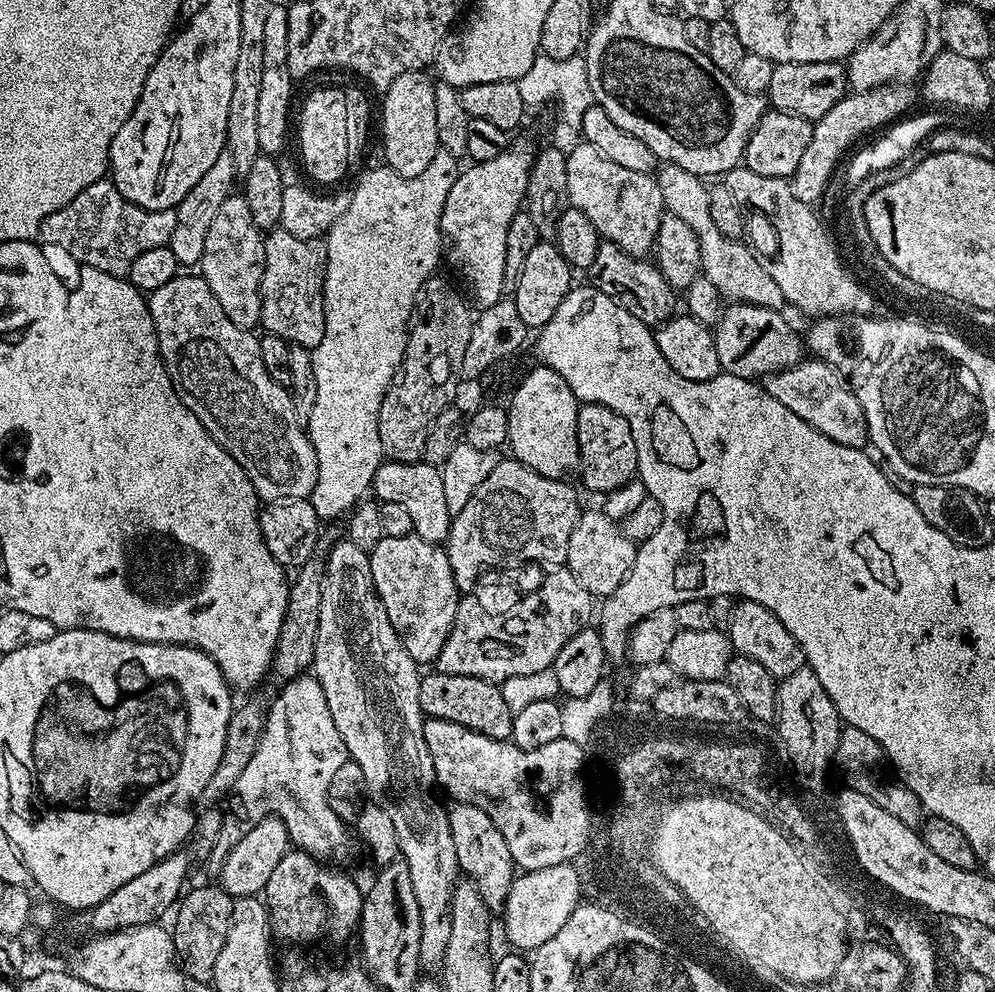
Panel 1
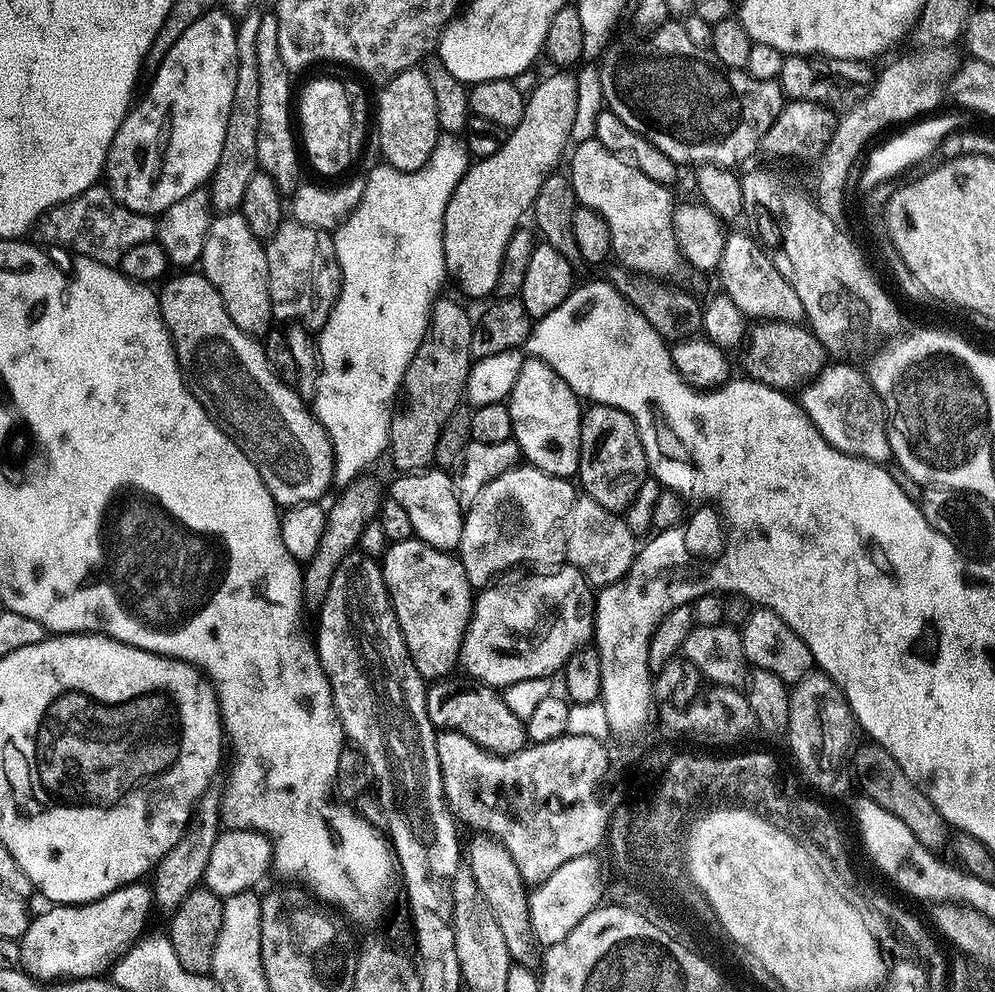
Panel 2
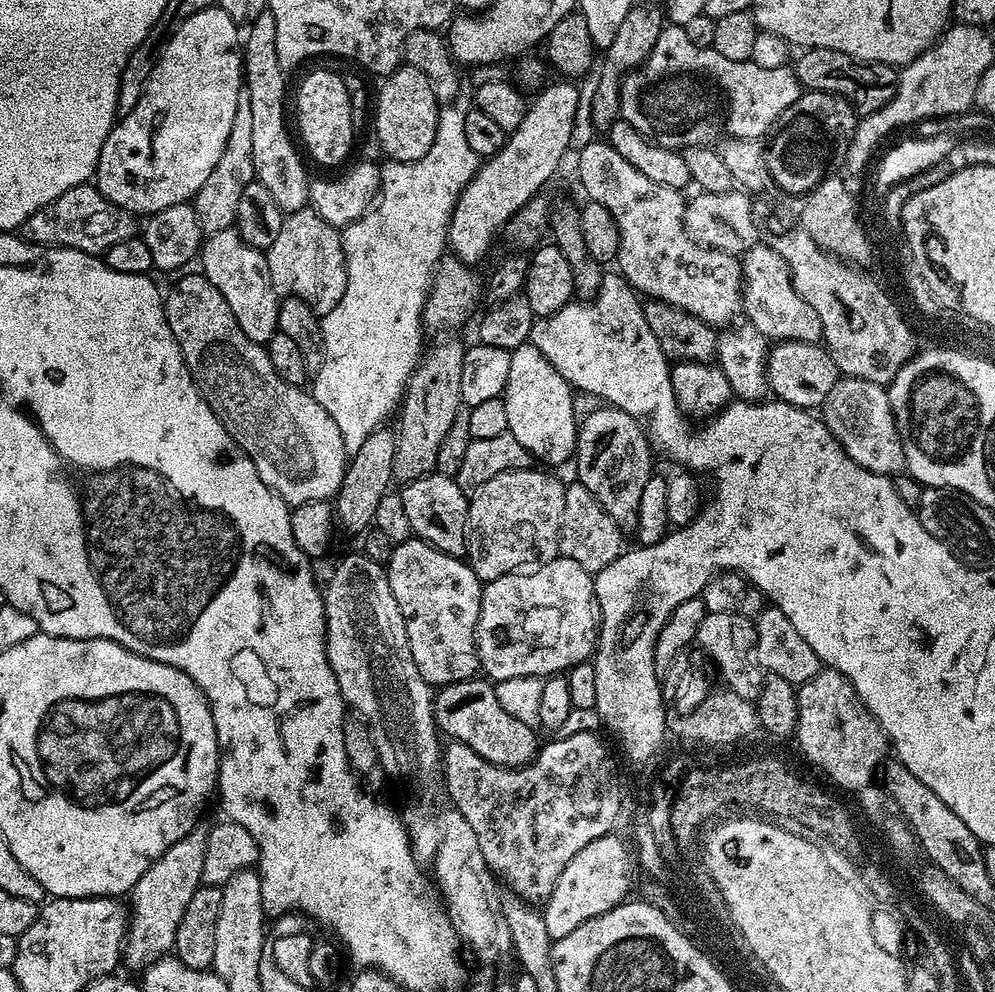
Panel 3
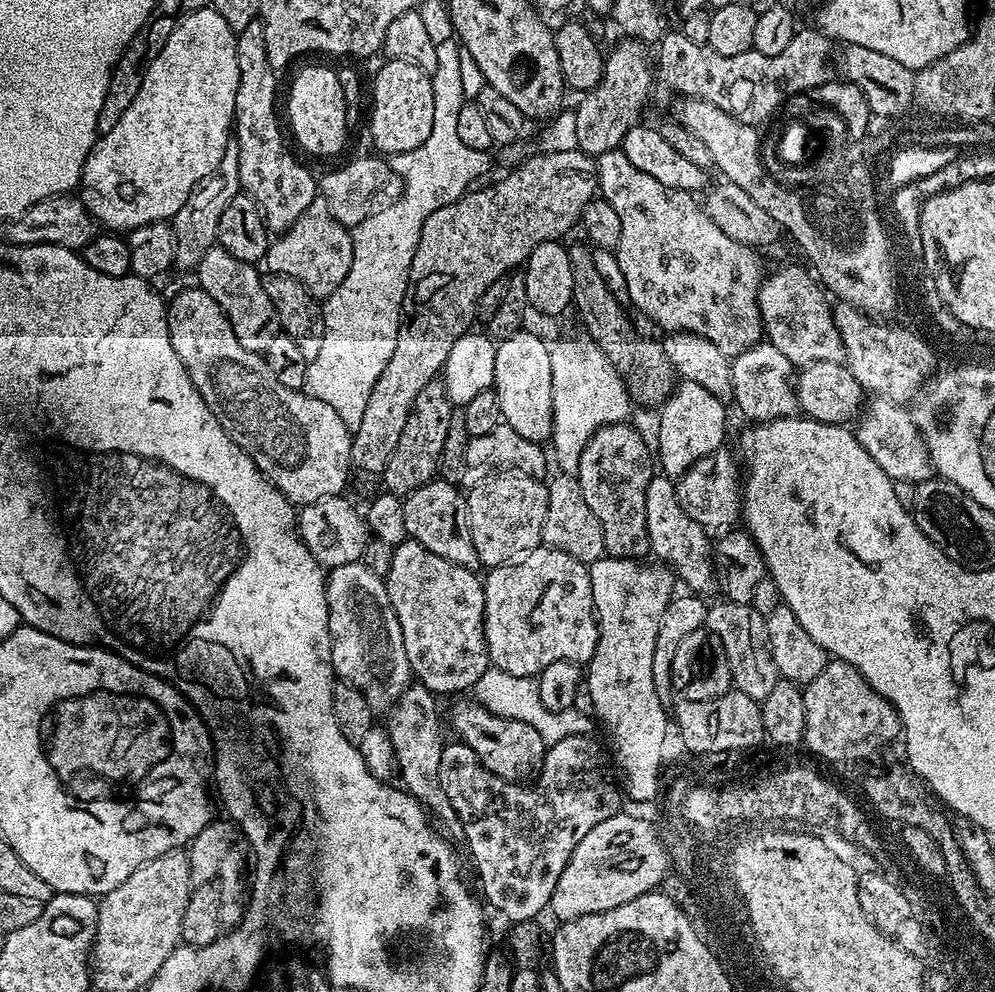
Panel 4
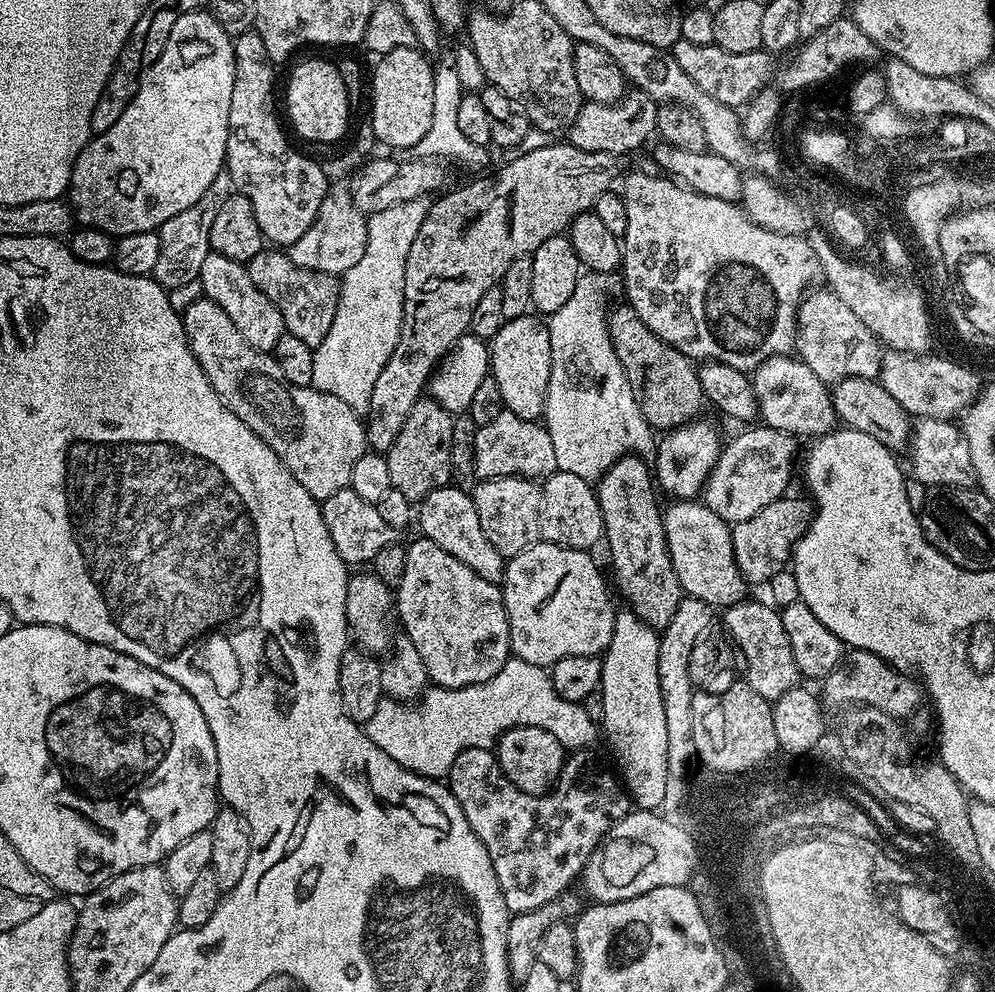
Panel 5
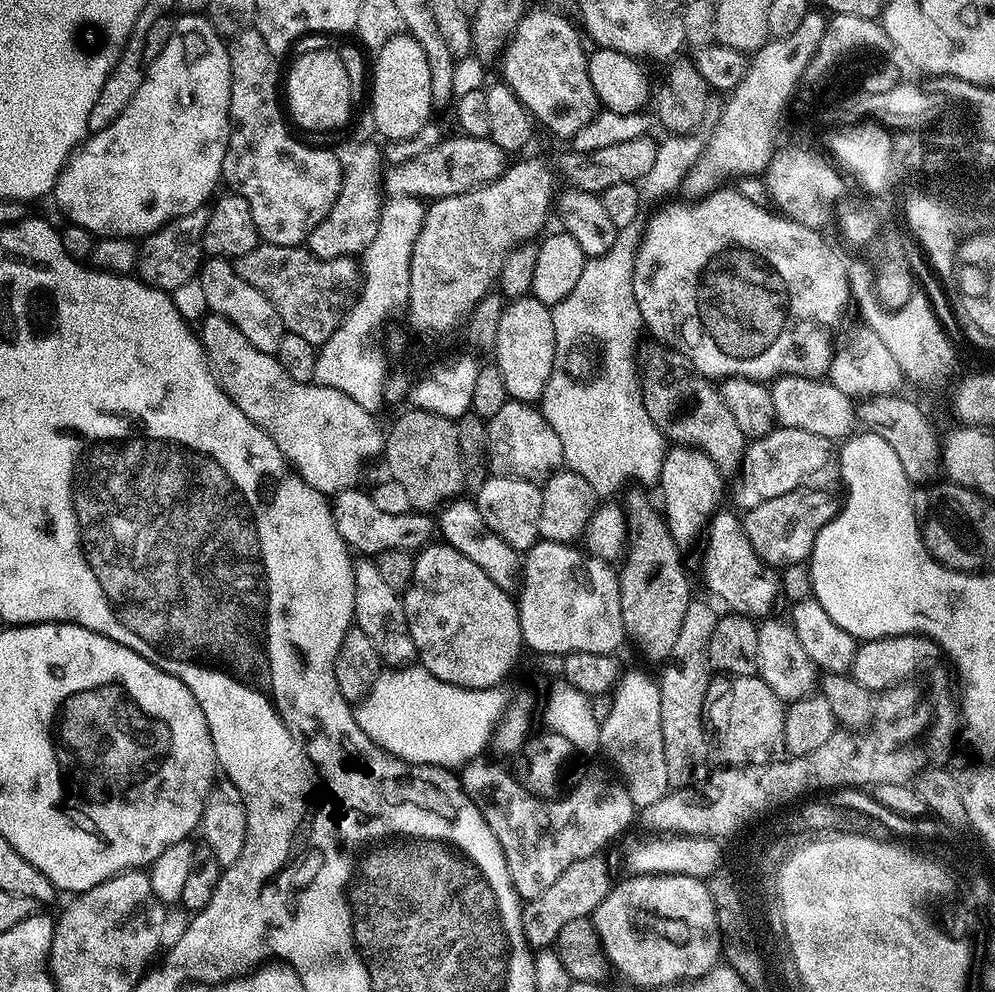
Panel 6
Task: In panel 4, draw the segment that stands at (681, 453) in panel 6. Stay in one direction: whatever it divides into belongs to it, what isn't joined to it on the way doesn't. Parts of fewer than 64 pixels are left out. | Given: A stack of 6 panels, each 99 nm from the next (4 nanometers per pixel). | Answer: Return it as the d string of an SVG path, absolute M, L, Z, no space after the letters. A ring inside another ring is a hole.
M680 380L672 389L672 393L666 397L660 412L660 425L656 428L656 444L654 440L654 452L658 457L658 468L665 476L679 478L698 462L698 458L706 458L706 454L717 452L725 443L724 431L728 428L728 412L725 401L719 400L706 386L698 386L698 382Z

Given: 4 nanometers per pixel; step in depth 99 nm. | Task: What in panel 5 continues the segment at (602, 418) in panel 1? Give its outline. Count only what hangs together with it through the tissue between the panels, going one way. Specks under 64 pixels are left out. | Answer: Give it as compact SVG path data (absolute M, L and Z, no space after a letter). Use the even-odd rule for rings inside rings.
M624 456L595 481L594 487L604 519L604 540L612 555L612 572L628 603L625 605L643 624L662 630L674 618L674 610L678 610L678 602L685 594L670 562L662 504L656 501L654 472L644 464L647 463L639 456Z

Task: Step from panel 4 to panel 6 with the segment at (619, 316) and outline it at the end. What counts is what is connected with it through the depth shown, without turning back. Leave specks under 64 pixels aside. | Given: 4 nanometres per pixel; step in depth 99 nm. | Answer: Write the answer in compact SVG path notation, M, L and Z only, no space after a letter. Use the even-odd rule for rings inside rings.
M658 361L643 365L640 389L646 414L650 414L650 422L658 426L665 441L676 446L698 448L720 467L721 473L735 473L744 461L746 441L742 430L738 430L730 410L726 410L726 402L722 402L719 391L713 385L711 388L705 377L691 375L664 380L664 368Z

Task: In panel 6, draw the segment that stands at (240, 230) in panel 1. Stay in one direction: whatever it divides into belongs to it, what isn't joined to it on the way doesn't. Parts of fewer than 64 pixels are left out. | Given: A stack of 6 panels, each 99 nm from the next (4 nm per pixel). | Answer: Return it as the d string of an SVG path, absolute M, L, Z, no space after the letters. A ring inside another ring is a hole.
M223 258L205 259L200 265L199 280L200 292L208 303L207 311L211 315L226 318L231 324L238 326L238 330L242 330L246 342L250 342L254 350L273 354L278 350L278 342L282 342L286 329L274 302L270 302L270 298L266 298L262 290L254 290L250 282L238 278L233 261Z

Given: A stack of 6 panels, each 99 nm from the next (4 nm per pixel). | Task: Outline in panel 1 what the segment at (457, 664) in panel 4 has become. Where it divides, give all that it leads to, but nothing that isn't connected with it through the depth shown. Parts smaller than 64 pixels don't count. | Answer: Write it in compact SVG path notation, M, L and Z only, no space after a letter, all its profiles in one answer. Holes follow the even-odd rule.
M415 534L402 538L384 535L382 542L368 553L368 561L386 618L390 618L390 626L394 626L402 646L406 646L406 654L410 654L418 666L431 665L442 646L446 646L462 595L454 582L447 551Z

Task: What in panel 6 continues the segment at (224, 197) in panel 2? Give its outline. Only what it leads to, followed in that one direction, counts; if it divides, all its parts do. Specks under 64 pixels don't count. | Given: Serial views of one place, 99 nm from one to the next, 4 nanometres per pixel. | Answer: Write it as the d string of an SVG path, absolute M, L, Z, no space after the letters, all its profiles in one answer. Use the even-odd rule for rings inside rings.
M202 207L185 216L179 216L177 220L172 220L169 224L165 224L164 227L158 229L158 231L143 237L138 244L138 259L134 269L135 275L152 288L160 288L163 292L169 294L175 293L175 288L182 287L191 276L193 279L199 273L202 263L202 249L204 247L204 231L206 230L207 217L208 208Z

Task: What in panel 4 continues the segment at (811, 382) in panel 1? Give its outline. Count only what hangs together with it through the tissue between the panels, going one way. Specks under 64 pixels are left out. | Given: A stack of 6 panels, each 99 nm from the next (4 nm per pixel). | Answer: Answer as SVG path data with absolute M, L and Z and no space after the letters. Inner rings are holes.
M883 398L869 399L858 417L854 431L861 449L876 465L882 466L891 480L905 480L917 485L922 480L933 479L934 469L932 459L928 457L928 447L924 445L922 434L905 405Z

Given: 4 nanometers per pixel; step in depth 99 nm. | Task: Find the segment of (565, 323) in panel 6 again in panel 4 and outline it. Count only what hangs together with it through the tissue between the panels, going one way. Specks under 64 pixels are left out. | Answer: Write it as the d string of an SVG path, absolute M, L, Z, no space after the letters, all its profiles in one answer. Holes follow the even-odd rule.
M584 338L579 344L576 340L560 340L551 345L550 382L554 398L554 422L550 437L551 455L561 473L576 474L580 470L582 452L586 444L598 430L611 424L622 424L629 419L634 401L628 394L625 377L604 356L595 340Z

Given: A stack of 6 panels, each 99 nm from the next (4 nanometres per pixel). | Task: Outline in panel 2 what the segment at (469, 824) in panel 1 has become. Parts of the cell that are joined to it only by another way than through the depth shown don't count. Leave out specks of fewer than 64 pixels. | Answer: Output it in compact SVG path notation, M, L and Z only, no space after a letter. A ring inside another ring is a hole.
M476 834L473 837L468 848L466 844L466 856L467 859L468 856L470 858L466 866L472 870L471 881L478 886L486 906L490 906L501 928L512 963L521 964L533 970L539 969L542 964L542 952L537 945L536 934L530 920L529 885L525 884L522 874L518 874L518 866L514 866L514 860L510 858L510 854L496 840L483 834Z

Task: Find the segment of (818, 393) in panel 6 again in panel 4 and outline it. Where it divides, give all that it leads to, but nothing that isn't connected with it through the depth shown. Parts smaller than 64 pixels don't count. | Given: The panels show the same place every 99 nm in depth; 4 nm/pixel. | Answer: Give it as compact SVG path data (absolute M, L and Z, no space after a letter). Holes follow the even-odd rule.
M767 342L739 352L732 360L732 400L753 425L797 415L800 402L796 397L794 365L790 358L786 358L778 346Z

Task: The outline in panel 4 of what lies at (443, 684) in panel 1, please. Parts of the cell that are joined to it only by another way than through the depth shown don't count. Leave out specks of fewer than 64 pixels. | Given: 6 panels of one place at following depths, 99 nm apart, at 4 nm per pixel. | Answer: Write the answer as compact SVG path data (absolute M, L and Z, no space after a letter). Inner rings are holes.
M460 698L452 708L452 728L457 732L459 743L470 746L474 754L498 778L528 782L539 773L544 766L544 755L548 753L549 745L534 730L534 726L526 726L526 722L511 720L505 716L494 714L480 705L475 698Z

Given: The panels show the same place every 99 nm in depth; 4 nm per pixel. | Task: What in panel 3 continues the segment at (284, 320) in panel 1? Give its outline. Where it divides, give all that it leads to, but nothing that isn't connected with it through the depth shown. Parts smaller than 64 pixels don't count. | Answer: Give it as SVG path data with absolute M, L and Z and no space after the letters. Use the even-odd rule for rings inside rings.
M305 206L285 215L282 230L278 230L278 238L274 238L274 246L267 248L266 255L268 280L281 297L298 297L321 318L342 302L342 294L346 294L348 285L344 237L341 229L322 219L312 207Z

